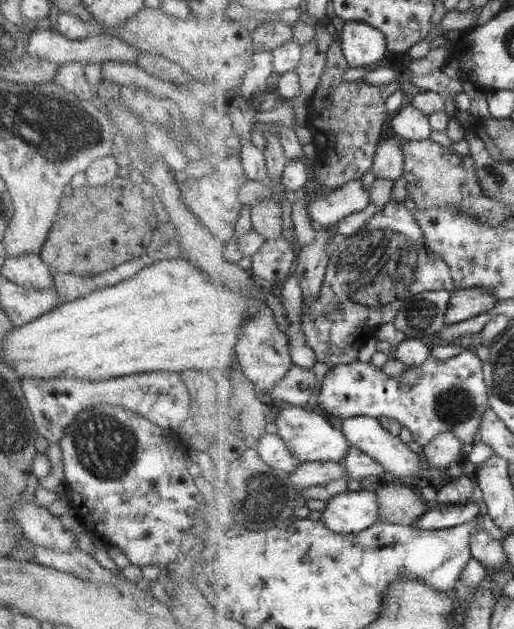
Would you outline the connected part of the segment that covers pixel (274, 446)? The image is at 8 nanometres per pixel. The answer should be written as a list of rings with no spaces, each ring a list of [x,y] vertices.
[[[266,434],[255,444],[261,459],[272,468],[293,473],[303,462],[294,456],[278,434]]]

